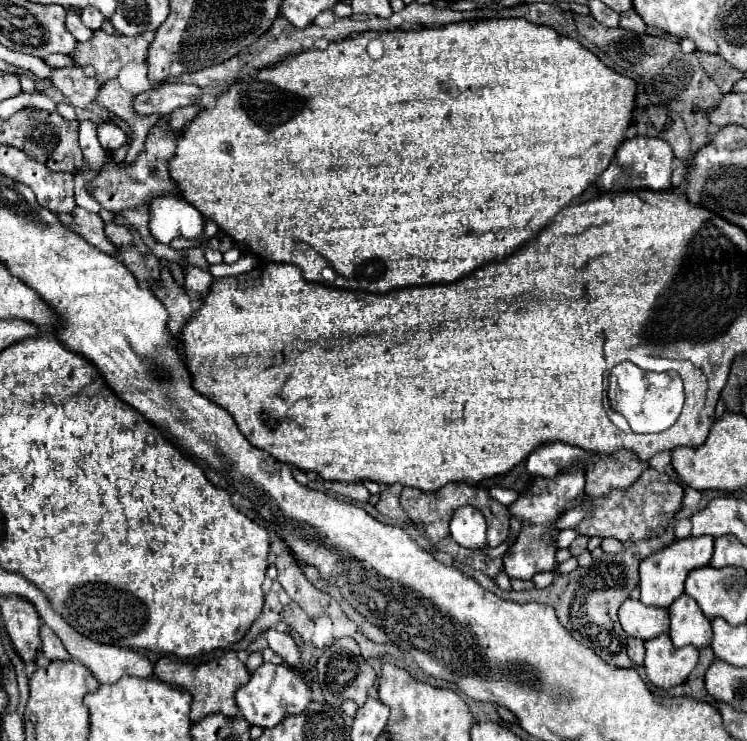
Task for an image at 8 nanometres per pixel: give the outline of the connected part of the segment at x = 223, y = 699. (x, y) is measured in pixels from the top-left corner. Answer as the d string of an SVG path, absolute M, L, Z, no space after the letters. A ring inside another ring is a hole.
M226 652L222 658L218 658L212 664L200 664L200 666L192 666L192 664L184 664L184 662L176 662L170 658L160 658L154 664L154 676L166 684L174 684L180 688L186 688L192 694L192 712L190 712L190 720L192 722L200 722L202 718L210 716L210 714L224 714L234 718L238 714L238 706L234 702L234 692L246 684L250 680L250 674L246 670L246 666L238 660L236 652Z

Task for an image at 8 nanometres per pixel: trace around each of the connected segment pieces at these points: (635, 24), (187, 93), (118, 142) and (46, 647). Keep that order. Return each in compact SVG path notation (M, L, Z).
M634 10L620 14L620 28L626 28L626 30L638 32L638 34L646 32L646 24L644 24L644 20L642 20Z
M160 84L150 88L148 92L142 92L136 96L134 110L140 114L158 114L158 116L170 116L176 108L200 104L202 100L202 88L196 84Z
M104 122L104 124L98 126L98 140L100 140L100 144L106 150L114 152L114 150L118 150L118 148L122 148L126 144L128 136L126 136L126 132L118 124Z
M46 624L40 626L40 638L42 638L42 654L48 660L68 660L66 648L58 640L58 636L54 636L54 632L50 632L50 628L46 628Z

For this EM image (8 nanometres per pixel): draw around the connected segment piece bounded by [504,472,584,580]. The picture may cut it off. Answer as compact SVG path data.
M562 472L554 480L544 480L536 478L532 488L524 492L514 504L508 506L508 512L512 518L520 520L520 534L512 548L504 554L504 572L510 578L520 578L520 580L532 580L534 574L538 572L552 572L558 568L556 560L556 536L558 528L554 526L556 520L564 514L566 504L576 500L578 496L584 494L584 474L582 472Z

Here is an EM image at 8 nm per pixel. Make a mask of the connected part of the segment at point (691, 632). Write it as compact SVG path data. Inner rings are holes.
M682 594L670 608L670 638L676 648L694 646L706 648L712 644L712 624L698 608L696 600L688 594Z

